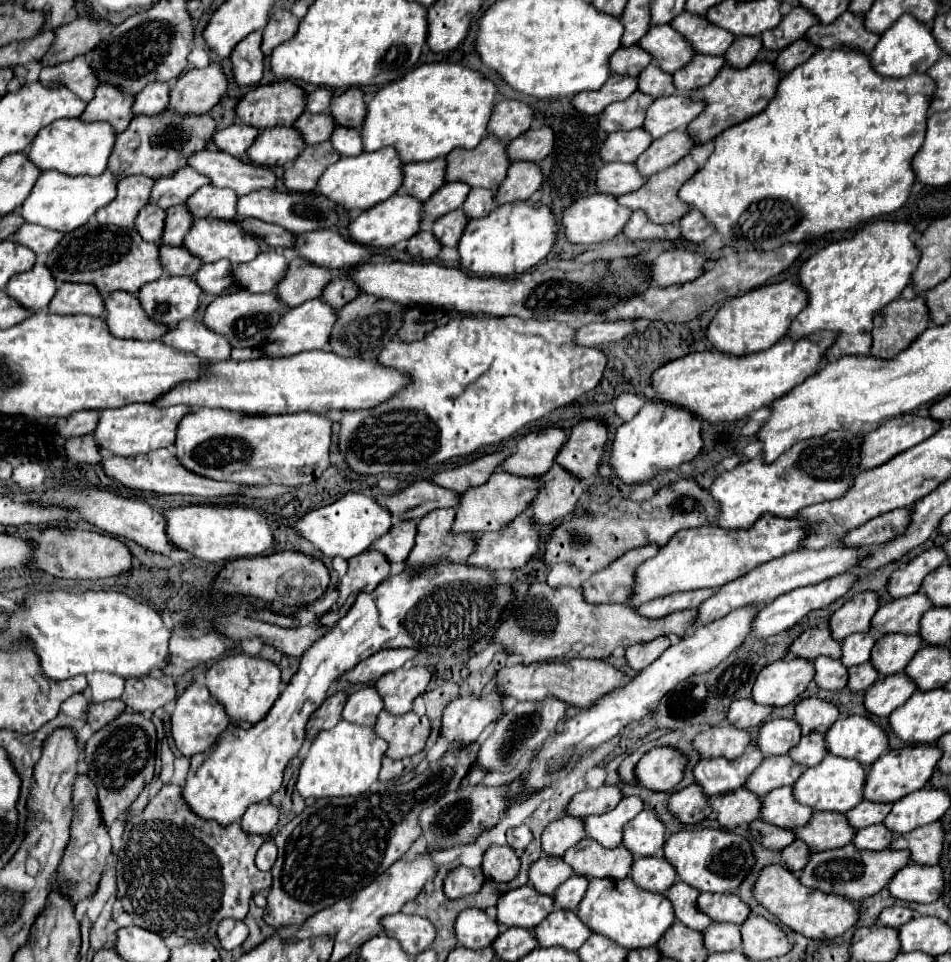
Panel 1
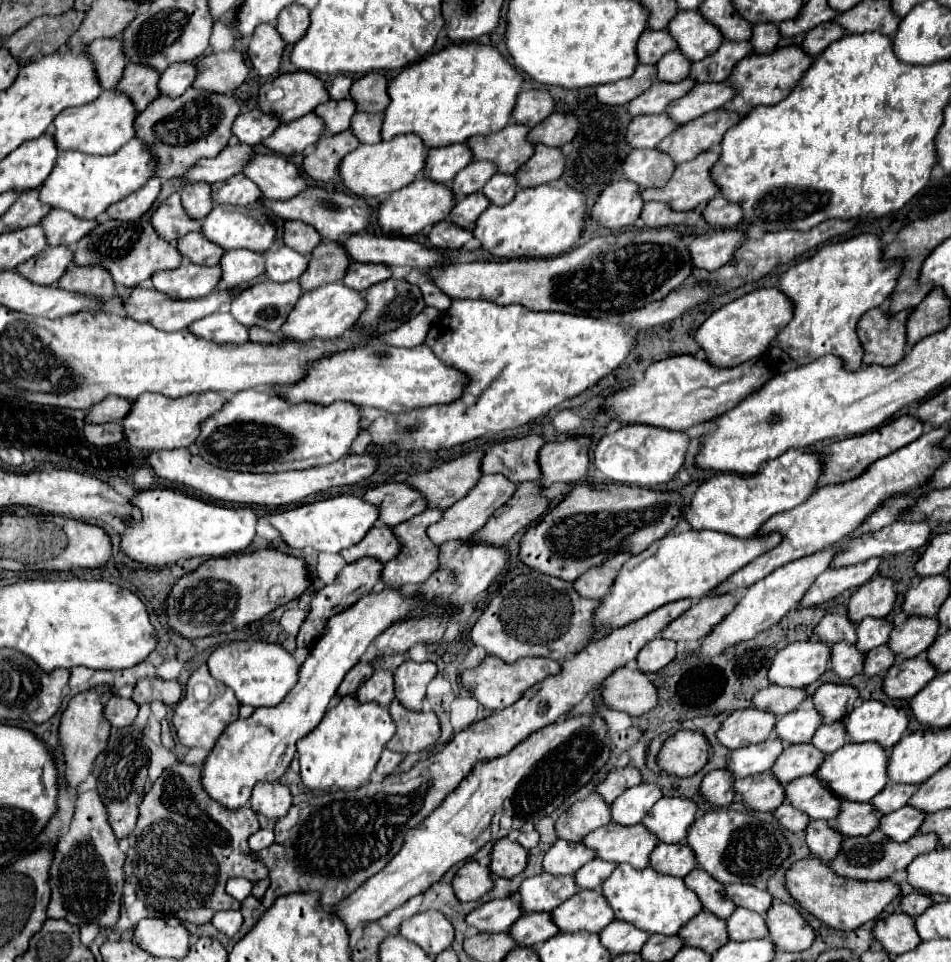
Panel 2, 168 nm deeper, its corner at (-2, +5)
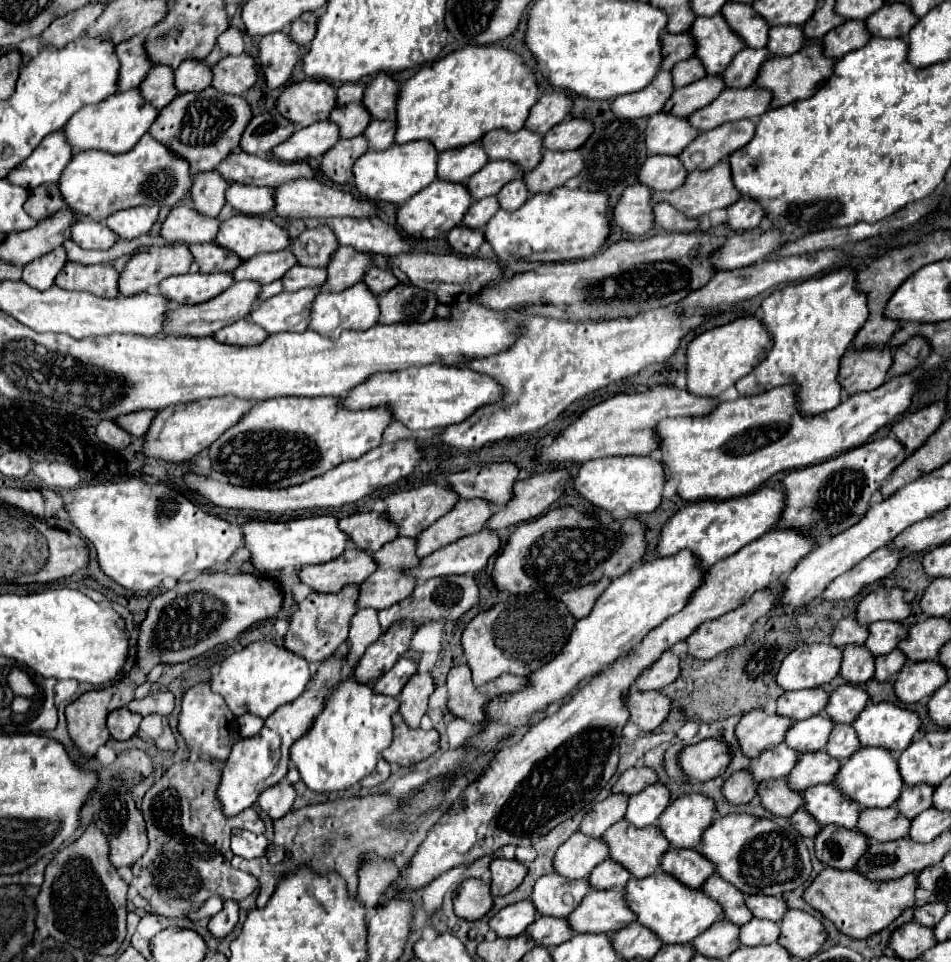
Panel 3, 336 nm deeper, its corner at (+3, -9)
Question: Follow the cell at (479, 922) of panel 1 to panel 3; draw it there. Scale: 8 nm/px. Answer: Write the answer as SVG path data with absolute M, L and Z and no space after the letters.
M522 900L516 904L510 904L506 908L502 908L500 912L496 912L488 926L490 930L494 930L500 938L512 938L518 936L526 930L526 926L530 926L536 920L538 912L534 910L530 900Z

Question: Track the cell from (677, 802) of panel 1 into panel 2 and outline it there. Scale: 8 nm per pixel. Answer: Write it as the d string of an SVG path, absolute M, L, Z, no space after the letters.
M713 770L709 772L703 782L701 782L701 794L717 806L729 806L735 798L735 786L733 786L733 776L731 772L723 770Z

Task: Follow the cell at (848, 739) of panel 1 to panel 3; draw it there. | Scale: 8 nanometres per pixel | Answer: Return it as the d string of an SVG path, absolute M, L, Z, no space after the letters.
M880 702L868 704L854 720L852 728L856 730L862 746L880 746L892 754L900 754L918 732L920 718L896 704Z

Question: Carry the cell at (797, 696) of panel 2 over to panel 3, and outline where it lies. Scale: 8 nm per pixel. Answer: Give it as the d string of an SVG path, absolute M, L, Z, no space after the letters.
M820 688L784 692L776 702L776 714L788 716L792 720L806 720L824 710L828 694Z

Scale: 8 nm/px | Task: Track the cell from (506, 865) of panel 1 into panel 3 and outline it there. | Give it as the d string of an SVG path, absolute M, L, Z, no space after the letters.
M494 858L490 862L492 872L492 896L506 896L514 888L518 888L526 876L526 866L518 860L506 860L506 858Z

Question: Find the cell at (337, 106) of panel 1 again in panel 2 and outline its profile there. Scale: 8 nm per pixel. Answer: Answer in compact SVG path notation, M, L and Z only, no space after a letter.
M379 72L361 76L351 86L351 98L357 104L357 110L363 112L383 112L389 104L387 78Z

